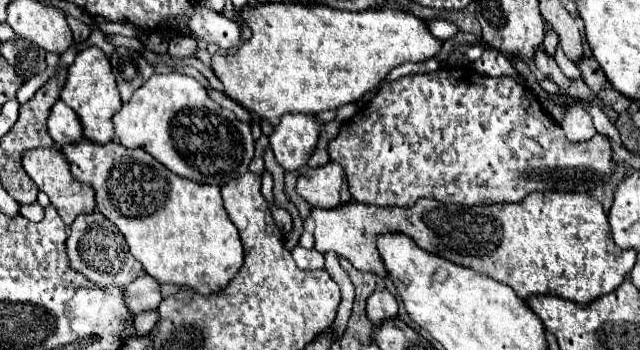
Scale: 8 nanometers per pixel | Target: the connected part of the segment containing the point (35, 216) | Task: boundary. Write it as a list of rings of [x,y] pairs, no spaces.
[[[35,201],[35,203],[29,203],[27,207],[19,207],[19,213],[25,217],[25,219],[29,219],[29,221],[39,221],[39,219],[43,219],[43,207]]]

